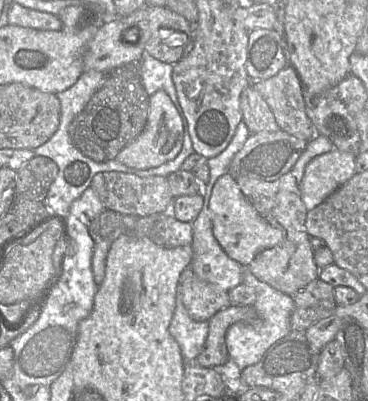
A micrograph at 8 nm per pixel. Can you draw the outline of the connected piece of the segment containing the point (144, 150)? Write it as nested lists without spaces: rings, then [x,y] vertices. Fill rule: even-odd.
[[[158,90],[149,97],[149,113],[143,131],[118,153],[116,160],[131,169],[155,168],[175,159],[182,149],[183,140],[183,124],[178,111],[169,95]]]

